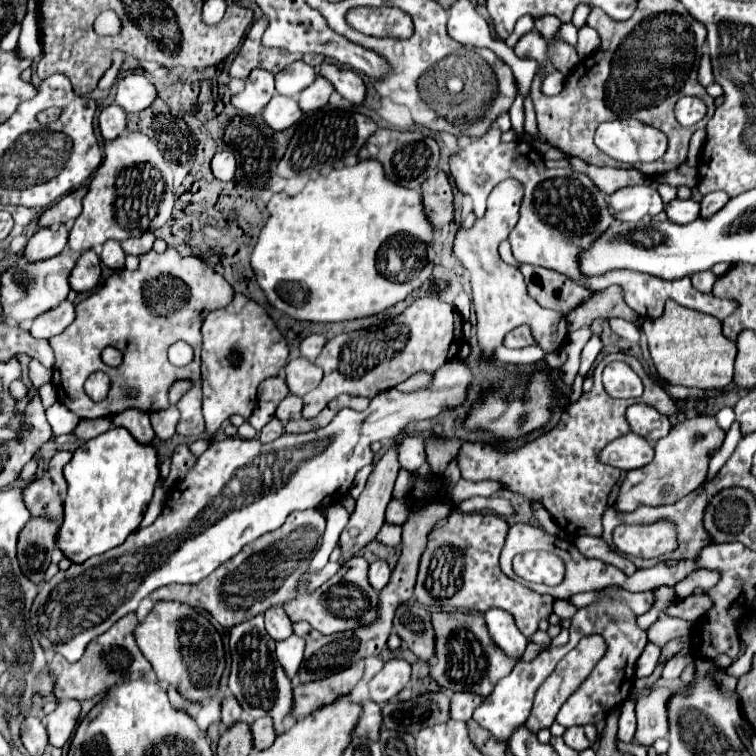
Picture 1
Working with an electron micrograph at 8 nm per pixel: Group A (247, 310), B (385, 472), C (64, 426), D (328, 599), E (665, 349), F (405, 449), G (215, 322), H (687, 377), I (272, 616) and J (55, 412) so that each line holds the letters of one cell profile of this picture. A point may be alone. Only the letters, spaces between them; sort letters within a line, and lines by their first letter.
A G
B
C J
D
E H
F
I

